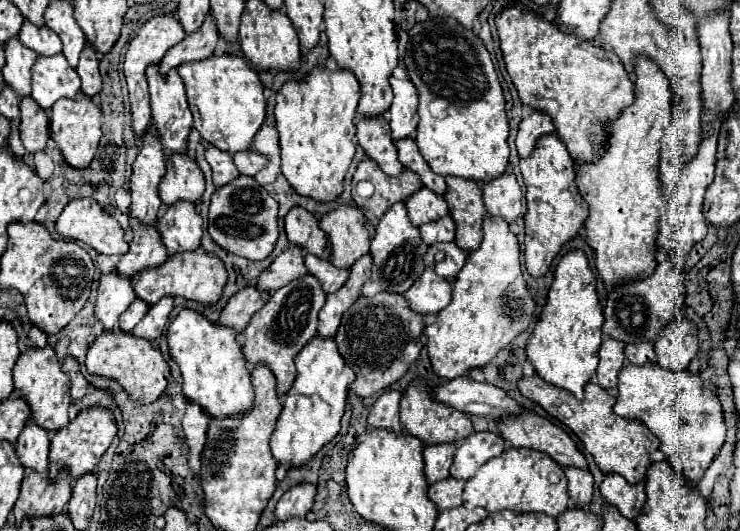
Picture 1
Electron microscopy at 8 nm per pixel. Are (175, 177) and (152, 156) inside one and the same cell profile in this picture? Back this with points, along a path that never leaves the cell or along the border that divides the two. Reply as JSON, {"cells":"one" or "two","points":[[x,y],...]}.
{"cells":"two","points":[[163,203],[160,200],[159,185],[162,181],[162,178],[164,177],[164,174],[166,174],[166,156]]}

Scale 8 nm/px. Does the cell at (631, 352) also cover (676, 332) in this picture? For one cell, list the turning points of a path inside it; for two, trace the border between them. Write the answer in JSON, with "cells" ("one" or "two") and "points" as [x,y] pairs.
{"cells":"two","points":[[654,345],[654,350],[657,356],[657,363]]}

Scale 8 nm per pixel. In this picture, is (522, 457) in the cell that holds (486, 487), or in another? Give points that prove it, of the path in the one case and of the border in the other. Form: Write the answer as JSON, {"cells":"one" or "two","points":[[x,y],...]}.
{"cells":"one","points":[[485,479],[499,474]]}

